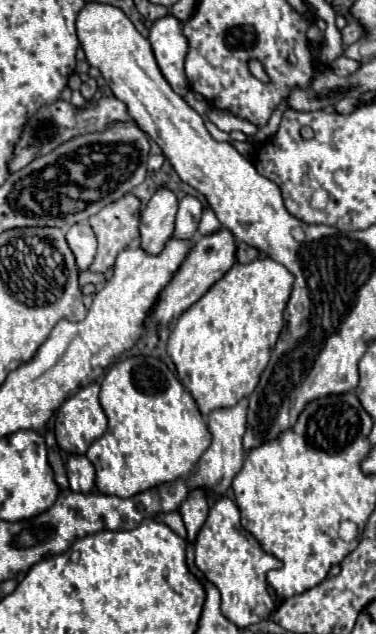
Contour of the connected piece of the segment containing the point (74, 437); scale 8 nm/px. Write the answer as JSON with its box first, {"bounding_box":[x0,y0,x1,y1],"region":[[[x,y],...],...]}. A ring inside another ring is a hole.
{"bounding_box":[56,384,108,454],"region":[[[88,384],[80,388],[80,392],[70,396],[56,414],[56,440],[58,446],[68,454],[86,454],[88,446],[98,440],[108,428],[98,392],[98,384]]]}

